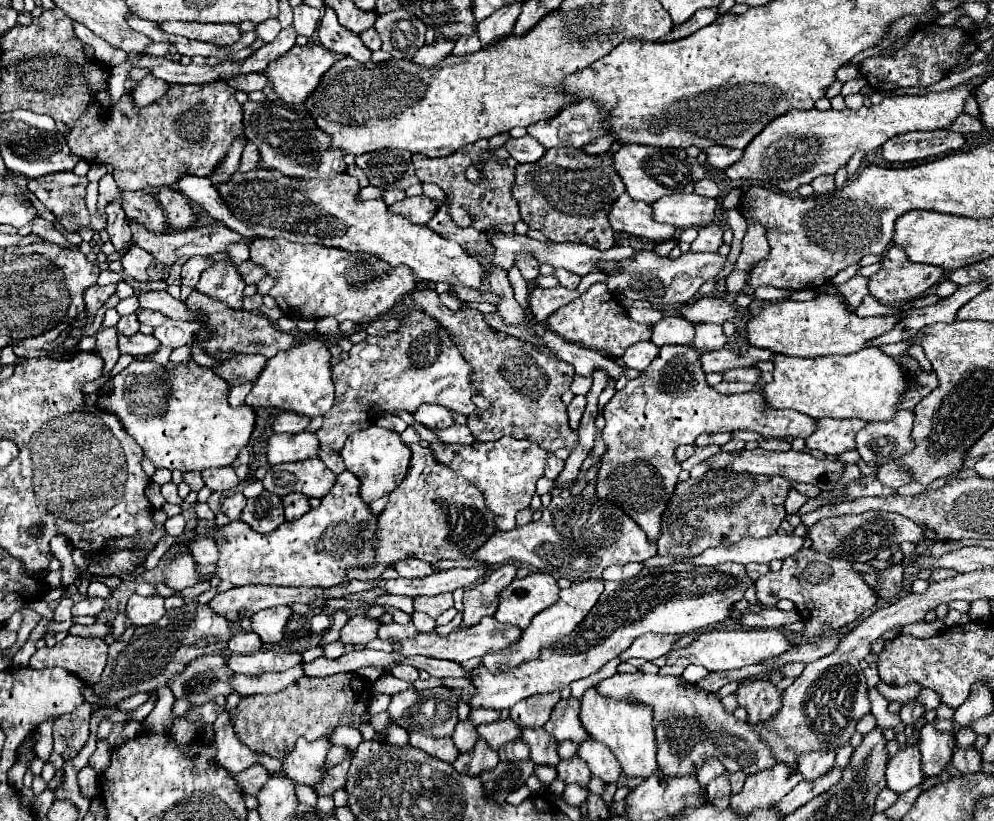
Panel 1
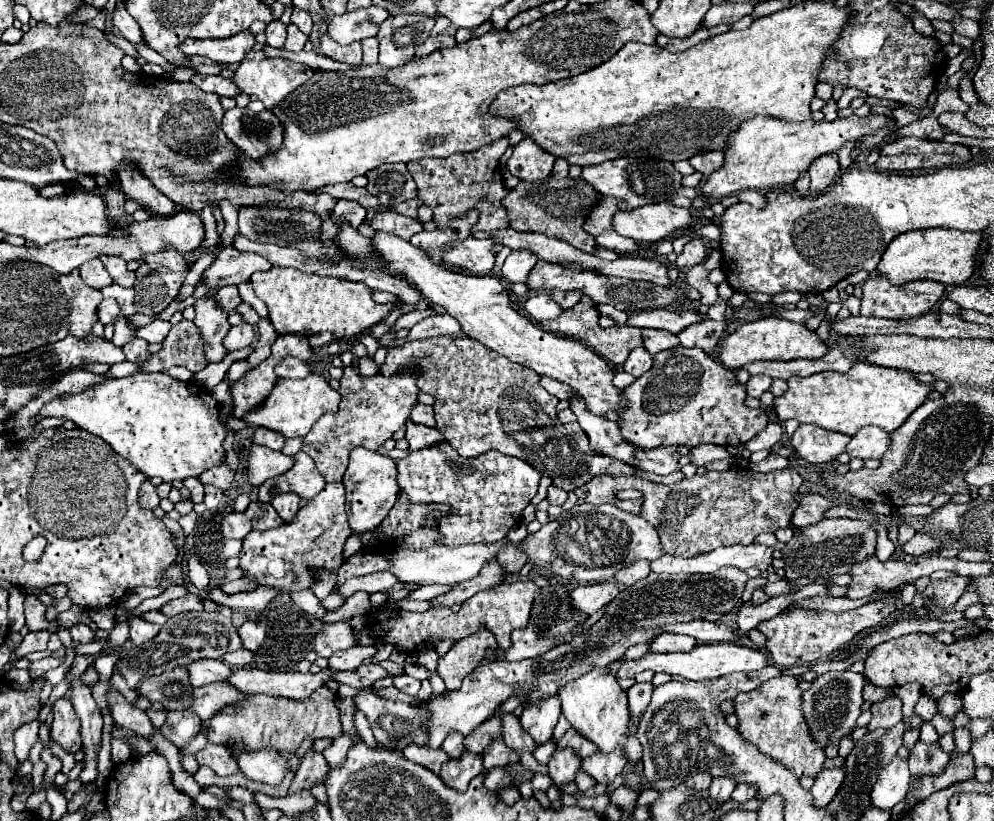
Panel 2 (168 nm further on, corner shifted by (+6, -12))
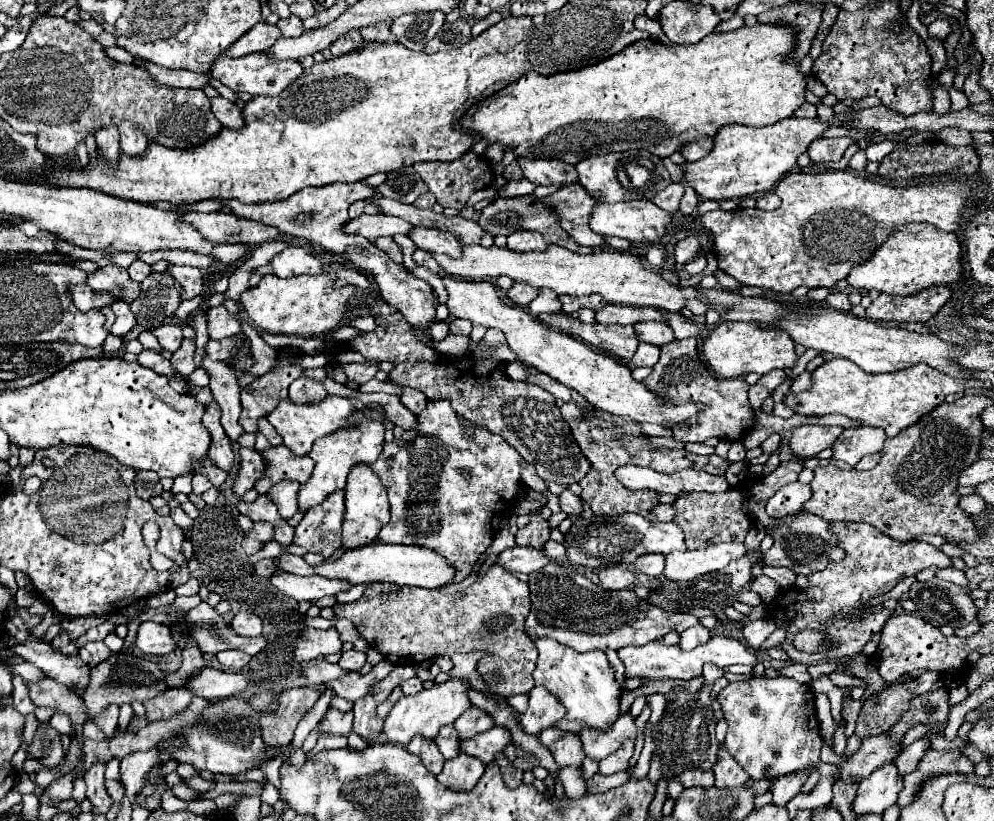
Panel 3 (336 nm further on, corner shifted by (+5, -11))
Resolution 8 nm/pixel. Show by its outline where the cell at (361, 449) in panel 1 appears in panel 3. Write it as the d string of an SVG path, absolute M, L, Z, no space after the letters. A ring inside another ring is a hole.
M355 465L349 471L347 487L345 487L345 519L343 519L343 547L355 549L369 545L383 525L389 523L389 501L385 485L381 485L381 477L373 473L371 465Z

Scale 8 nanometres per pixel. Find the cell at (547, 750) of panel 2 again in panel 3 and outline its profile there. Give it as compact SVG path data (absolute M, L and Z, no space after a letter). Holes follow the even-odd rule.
M493 727L485 733L479 733L477 737L471 737L469 741L461 741L461 751L481 759L485 765L497 759L497 753L501 753L501 747L507 747L511 743L511 735L505 727Z

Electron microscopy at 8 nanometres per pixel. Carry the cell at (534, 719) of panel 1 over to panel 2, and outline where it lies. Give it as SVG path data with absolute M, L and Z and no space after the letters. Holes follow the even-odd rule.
M550 696L536 704L526 706L524 712L520 714L520 724L534 738L536 744L542 744L552 738L552 732L560 714L562 714L560 698Z

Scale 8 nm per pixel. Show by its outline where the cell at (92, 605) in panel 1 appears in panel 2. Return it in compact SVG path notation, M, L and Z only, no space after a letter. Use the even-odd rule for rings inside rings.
M84 624L72 626L70 628L70 636L72 636L72 640L76 644L90 644L90 642L94 642L94 632L88 626L84 626Z

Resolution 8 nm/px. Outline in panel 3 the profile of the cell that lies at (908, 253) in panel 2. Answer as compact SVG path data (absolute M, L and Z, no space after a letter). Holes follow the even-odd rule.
M913 223L897 229L867 263L853 267L847 281L855 289L877 289L893 295L913 295L931 285L949 285L957 281L961 273L961 239L955 233L937 231L937 227L929 223Z

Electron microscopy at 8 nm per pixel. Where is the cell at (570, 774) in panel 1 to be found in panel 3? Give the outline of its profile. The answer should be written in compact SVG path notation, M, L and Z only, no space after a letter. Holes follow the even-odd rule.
M565 733L549 747L549 751L559 767L581 767L581 761L585 759L585 751L575 733Z

